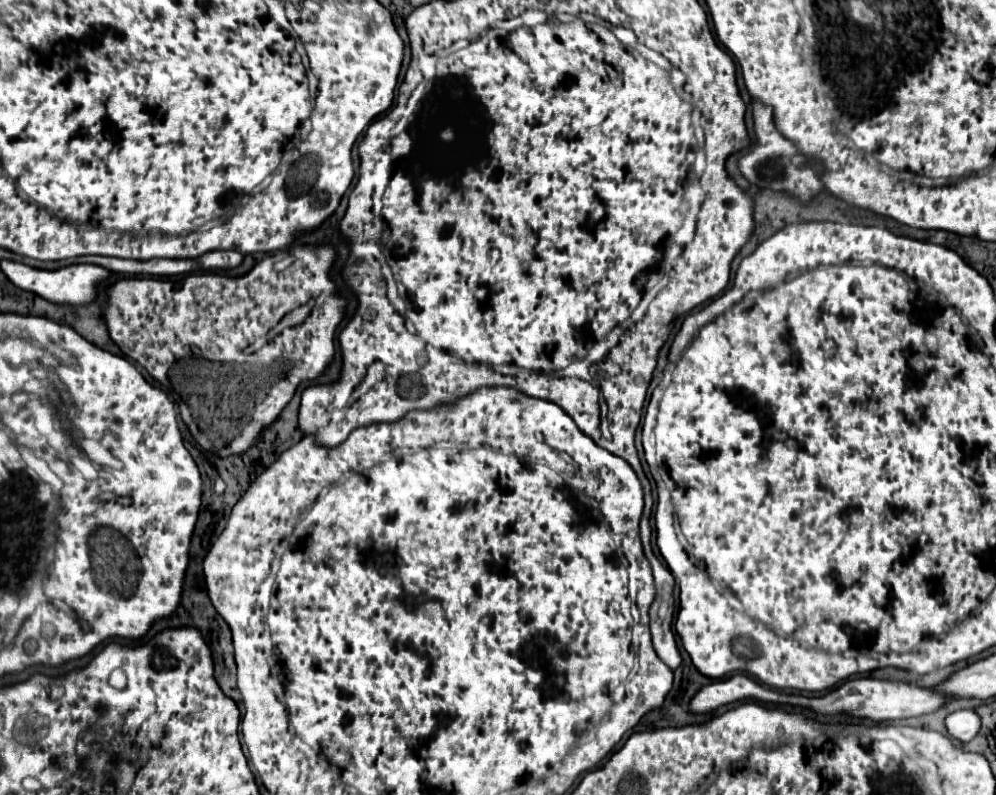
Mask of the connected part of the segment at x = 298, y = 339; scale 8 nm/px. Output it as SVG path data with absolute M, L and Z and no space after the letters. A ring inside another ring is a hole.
M294 246L292 250L282 250L274 256L268 256L264 260L260 260L248 274L238 276L238 278L230 278L224 274L188 274L184 278L176 278L176 280L160 280L160 278L122 278L116 284L112 284L106 292L108 292L108 304L102 310L106 326L108 326L108 334L110 338L116 342L116 346L124 352L124 356L132 358L134 362L138 362L140 366L144 366L148 370L148 374L160 382L162 386L168 386L176 398L180 400L180 416L184 420L184 424L188 426L190 434L194 436L194 440L208 452L218 454L220 458L228 458L234 454L242 454L246 450L250 450L252 446L256 446L260 442L260 434L264 428L268 428L270 424L276 422L276 418L280 416L280 412L288 406L288 402L292 400L298 384L306 382L306 380L316 380L318 376L324 374L324 370L330 366L330 362L334 360L336 348L334 348L334 338L336 338L336 330L338 324L344 320L346 316L346 306L348 300L340 296L338 284L330 278L330 270L334 266L338 258L336 248L332 246ZM308 300L316 300L316 308L312 310L312 314L308 316L308 320L300 326L288 328L276 336L270 336L270 332L278 326L278 322L292 312L294 308L306 304Z

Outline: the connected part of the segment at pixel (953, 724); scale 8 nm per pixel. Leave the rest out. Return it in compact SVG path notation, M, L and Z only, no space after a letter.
M974 710L952 712L944 718L944 724L948 734L960 742L970 742L974 734L978 734L978 726L980 726L978 714L974 714Z

